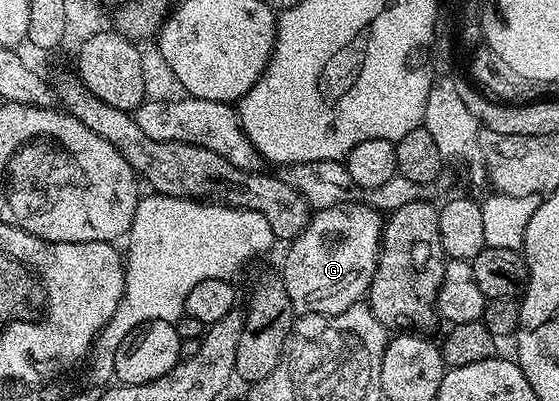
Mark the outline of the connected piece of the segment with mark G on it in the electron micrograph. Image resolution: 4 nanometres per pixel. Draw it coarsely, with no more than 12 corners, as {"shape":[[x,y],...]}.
{"shape":[[365,202],[315,211],[280,279],[295,313],[361,301],[384,216]]}

